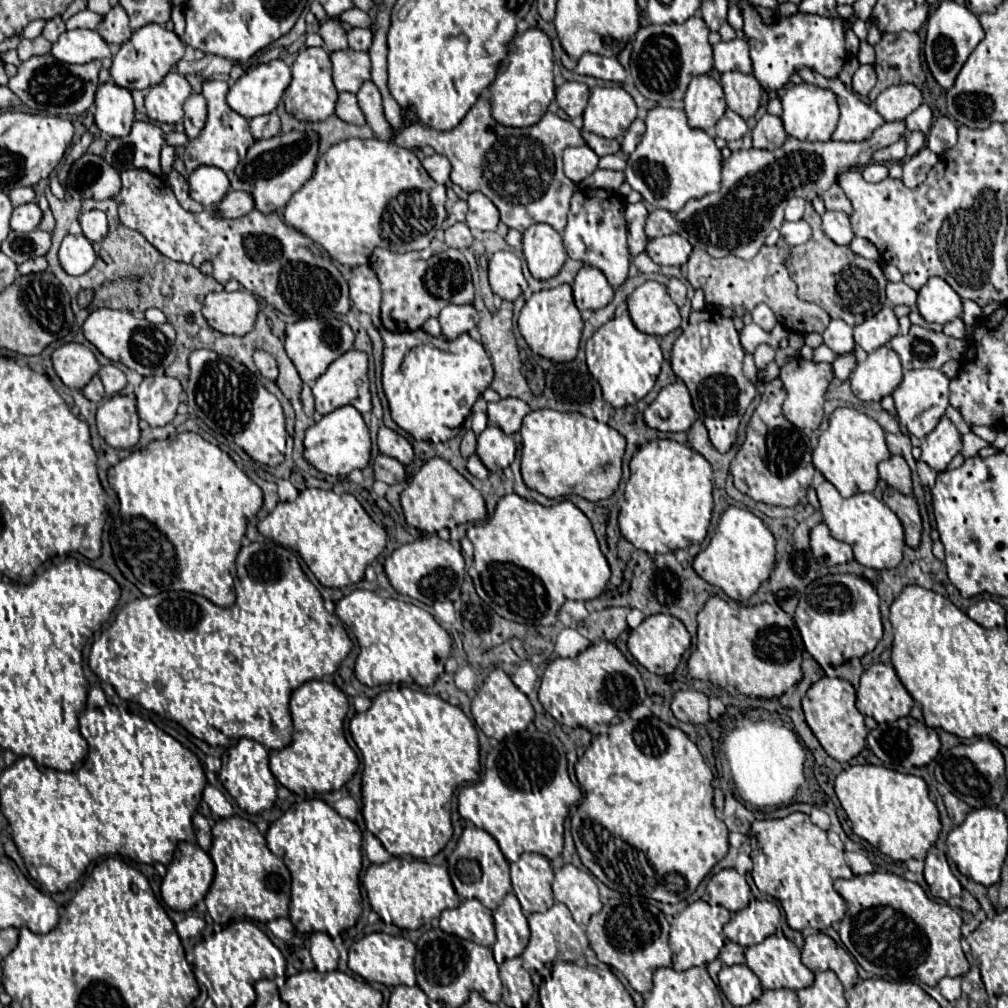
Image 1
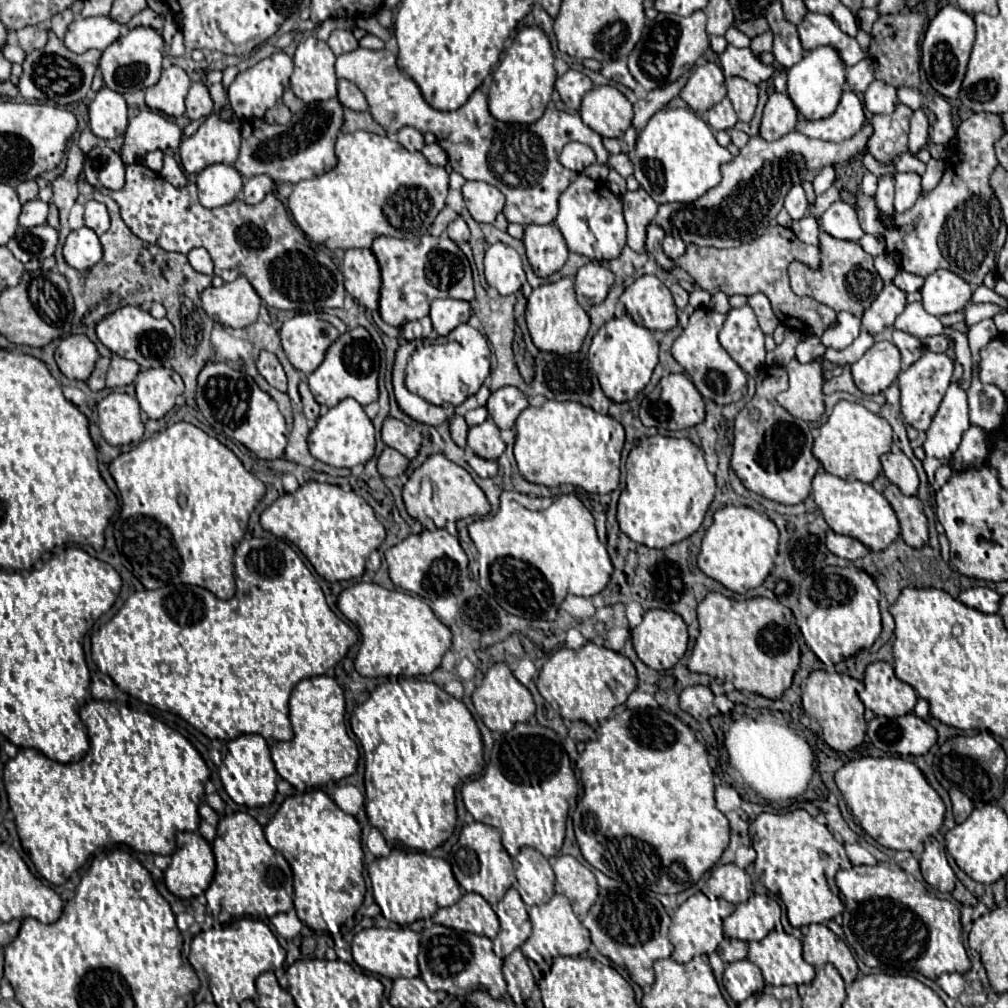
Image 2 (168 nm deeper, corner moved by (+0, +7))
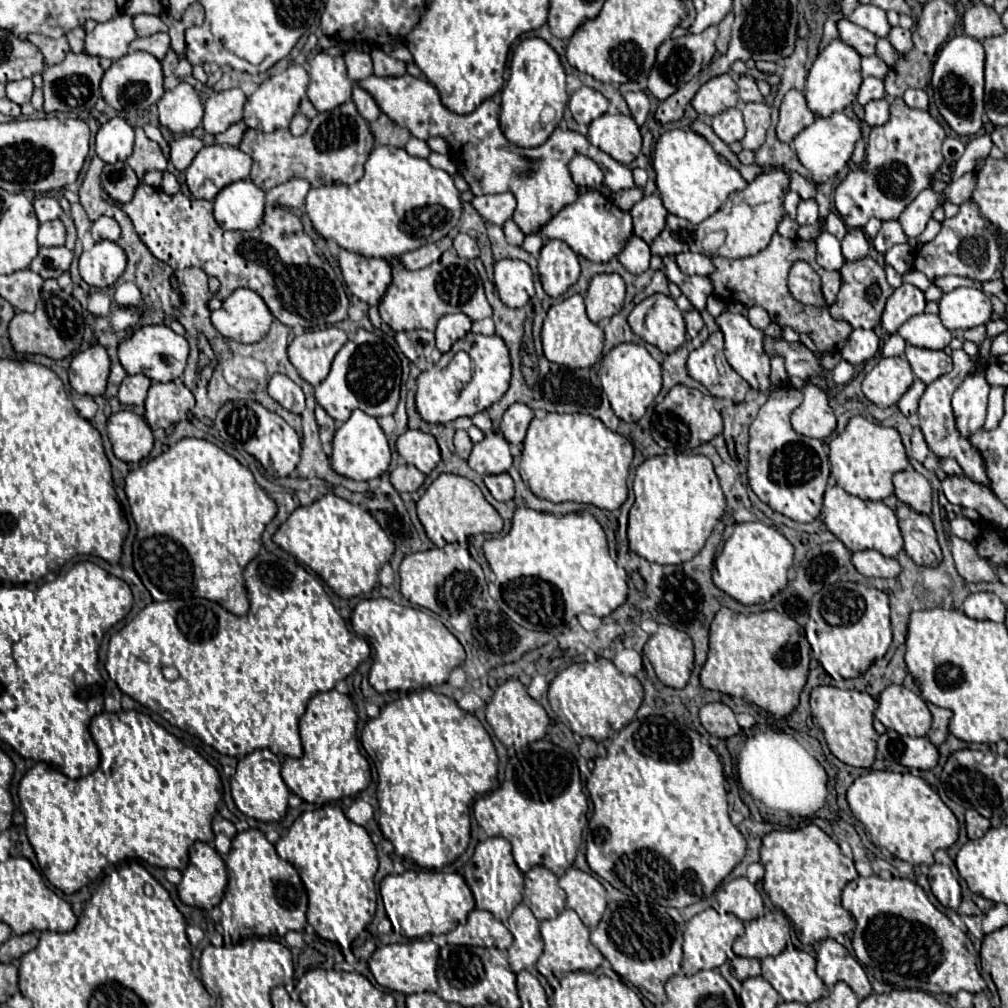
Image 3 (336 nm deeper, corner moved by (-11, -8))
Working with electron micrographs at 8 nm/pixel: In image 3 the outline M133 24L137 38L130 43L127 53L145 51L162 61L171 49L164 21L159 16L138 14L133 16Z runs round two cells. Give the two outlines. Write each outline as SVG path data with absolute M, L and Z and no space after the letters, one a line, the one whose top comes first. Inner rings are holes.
M138 14L133 16L133 24L137 37L147 37L157 32L167 33L168 27L159 16Z
M157 32L156 34L152 34L152 36L135 38L130 43L127 53L145 51L157 60L162 61L169 52L169 49L171 47L168 33Z

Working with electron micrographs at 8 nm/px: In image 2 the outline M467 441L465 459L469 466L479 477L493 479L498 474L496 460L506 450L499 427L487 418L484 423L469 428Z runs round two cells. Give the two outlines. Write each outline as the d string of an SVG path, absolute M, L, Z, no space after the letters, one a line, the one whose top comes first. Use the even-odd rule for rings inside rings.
M487 418L484 423L470 427L468 431L468 448L482 459L496 461L506 450L500 436L500 429L493 419Z
M466 448L465 459L473 471L482 478L494 478L498 474L497 461L482 459L470 448Z

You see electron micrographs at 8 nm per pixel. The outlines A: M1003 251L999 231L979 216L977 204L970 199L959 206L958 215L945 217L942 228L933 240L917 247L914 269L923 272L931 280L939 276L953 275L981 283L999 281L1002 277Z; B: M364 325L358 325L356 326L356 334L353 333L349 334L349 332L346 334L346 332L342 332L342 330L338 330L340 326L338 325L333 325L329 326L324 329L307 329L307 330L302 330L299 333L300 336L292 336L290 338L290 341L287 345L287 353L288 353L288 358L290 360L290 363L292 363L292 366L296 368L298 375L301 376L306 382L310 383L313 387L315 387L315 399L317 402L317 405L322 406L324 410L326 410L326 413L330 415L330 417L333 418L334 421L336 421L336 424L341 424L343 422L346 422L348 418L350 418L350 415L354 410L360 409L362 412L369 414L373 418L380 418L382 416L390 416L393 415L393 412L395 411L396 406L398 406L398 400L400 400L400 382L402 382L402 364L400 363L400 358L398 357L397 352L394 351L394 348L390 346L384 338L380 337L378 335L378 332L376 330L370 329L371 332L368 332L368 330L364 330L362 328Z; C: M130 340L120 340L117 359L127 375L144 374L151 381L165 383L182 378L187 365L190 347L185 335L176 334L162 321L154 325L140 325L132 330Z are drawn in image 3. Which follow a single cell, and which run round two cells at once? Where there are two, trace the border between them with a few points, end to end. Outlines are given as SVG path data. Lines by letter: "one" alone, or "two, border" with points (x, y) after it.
A: one
B: two, border (350, 334), (331, 360), (329, 371), (315, 387)
C: one

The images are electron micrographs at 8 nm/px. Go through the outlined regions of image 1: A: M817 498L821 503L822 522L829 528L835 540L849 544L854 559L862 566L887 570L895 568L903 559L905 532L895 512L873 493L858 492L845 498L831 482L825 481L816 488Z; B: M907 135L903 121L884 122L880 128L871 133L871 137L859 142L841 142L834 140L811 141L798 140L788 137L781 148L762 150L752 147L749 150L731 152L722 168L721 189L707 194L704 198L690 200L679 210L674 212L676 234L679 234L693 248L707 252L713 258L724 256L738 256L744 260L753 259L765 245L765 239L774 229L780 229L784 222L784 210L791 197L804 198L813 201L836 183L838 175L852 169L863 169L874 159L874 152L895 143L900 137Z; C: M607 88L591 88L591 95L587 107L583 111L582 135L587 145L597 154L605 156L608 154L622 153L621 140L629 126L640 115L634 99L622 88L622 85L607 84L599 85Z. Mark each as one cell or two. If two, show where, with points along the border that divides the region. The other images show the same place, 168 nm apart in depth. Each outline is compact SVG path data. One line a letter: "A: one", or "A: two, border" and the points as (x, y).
A: one
B: one
C: two, border (582, 131), (590, 131), (602, 137), (618, 138), (620, 140)

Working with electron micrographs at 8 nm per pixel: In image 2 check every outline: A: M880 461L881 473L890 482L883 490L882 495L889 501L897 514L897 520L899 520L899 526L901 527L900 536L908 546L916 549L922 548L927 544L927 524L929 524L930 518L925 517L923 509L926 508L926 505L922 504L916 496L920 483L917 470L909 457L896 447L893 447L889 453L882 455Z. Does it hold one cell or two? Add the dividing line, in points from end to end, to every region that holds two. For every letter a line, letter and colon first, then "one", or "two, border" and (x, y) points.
A: two, border (890, 484), (894, 484), (904, 494), (915, 495)

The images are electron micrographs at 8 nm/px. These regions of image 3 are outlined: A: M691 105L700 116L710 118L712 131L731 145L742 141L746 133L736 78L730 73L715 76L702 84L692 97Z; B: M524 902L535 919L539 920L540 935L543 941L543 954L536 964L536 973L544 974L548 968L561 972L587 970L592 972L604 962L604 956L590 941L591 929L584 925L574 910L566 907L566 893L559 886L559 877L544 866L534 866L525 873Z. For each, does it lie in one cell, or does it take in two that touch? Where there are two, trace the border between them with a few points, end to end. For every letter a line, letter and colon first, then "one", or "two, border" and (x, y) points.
A: two, border (739, 106), (728, 107), (710, 118)
B: two, border (566, 908), (553, 917), (542, 919), (539, 922)

